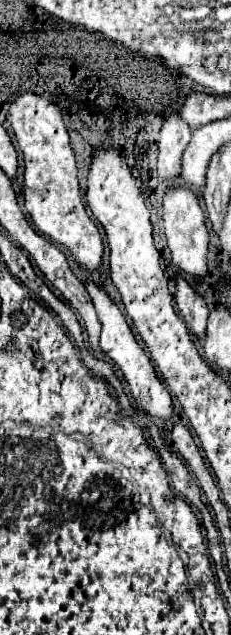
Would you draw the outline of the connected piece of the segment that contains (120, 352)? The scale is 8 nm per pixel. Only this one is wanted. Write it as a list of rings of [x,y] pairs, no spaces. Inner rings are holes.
[[[86,281],[84,287],[86,287],[88,295],[92,297],[92,303],[96,307],[96,313],[98,313],[98,319],[100,319],[100,325],[102,325],[100,347],[116,363],[116,367],[124,373],[124,379],[126,379],[126,383],[130,387],[130,395],[132,395],[136,407],[144,409],[146,413],[150,413],[150,415],[154,415],[158,419],[172,419],[172,397],[164,389],[164,385],[160,383],[160,379],[156,377],[156,371],[154,371],[154,365],[152,365],[150,357],[138,345],[138,341],[132,335],[132,331],[130,331],[130,327],[128,327],[122,311],[114,305],[114,301],[110,299],[110,295],[104,289],[100,289],[96,283]]]

